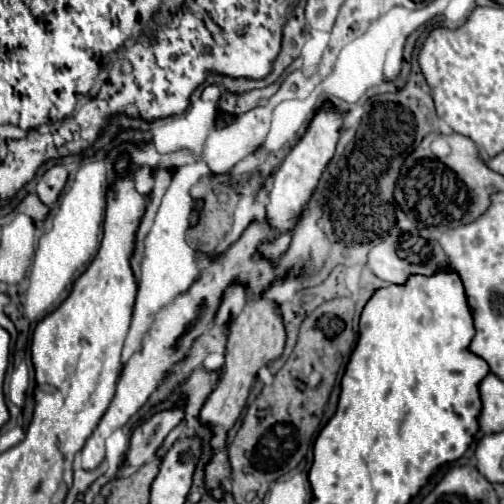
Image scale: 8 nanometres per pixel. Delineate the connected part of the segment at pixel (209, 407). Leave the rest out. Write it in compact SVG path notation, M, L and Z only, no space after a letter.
M249 294L243 312L231 322L231 332L229 332L229 340L227 340L227 354L225 354L227 362L221 370L221 380L219 380L217 388L211 392L205 406L201 408L201 422L209 422L215 430L215 438L211 442L213 450L215 450L215 458L205 468L207 488L213 490L215 498L221 498L219 484L225 482L229 476L229 466L227 466L227 456L225 456L227 430L235 424L241 408L245 406L245 400L249 396L249 390L251 390L253 380L257 376L257 370L283 354L285 338L287 338L287 334L285 334L283 316L279 312L279 306L273 300L269 300L265 294L259 294L259 296Z

